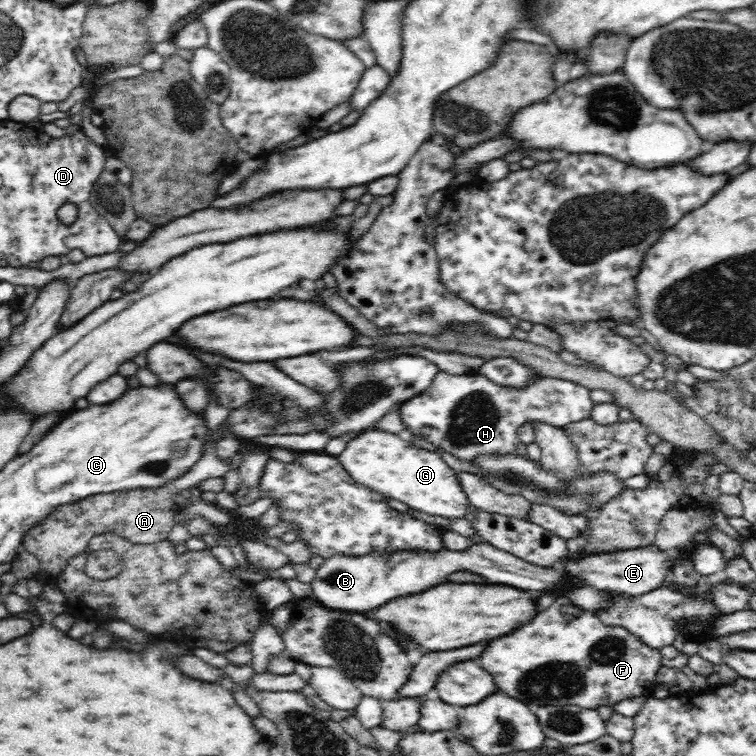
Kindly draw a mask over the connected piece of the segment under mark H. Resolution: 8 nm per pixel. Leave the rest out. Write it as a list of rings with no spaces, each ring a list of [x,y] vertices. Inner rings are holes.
[[[439,369],[425,391],[399,403],[398,412],[404,430],[408,430],[412,436],[430,438],[429,442],[460,462],[472,463],[482,456],[515,456],[528,460],[527,446],[518,436],[518,430],[523,425],[540,423],[565,429],[568,424],[591,417],[594,405],[590,398],[590,390],[569,380],[534,375],[524,386],[516,388],[496,384],[478,373],[457,375]]]

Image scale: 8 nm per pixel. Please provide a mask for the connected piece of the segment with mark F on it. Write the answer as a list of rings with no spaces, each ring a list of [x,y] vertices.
[[[556,598],[556,602],[534,620],[534,624],[522,626],[514,634],[492,640],[480,652],[478,662],[482,668],[486,668],[486,672],[490,672],[498,690],[524,704],[538,704],[540,707],[579,706],[597,710],[599,706],[616,706],[626,698],[649,695],[657,684],[661,655],[660,651],[646,646],[625,628],[602,624],[598,615],[576,608],[566,598]]]

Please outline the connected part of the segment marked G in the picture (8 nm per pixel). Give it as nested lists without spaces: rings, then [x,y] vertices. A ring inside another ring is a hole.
[[[376,428],[367,429],[352,438],[346,450],[340,452],[336,458],[356,482],[382,492],[388,498],[400,500],[416,510],[452,519],[460,519],[467,512],[469,502],[458,483],[457,472],[448,466],[441,455],[402,440],[400,434]]]

